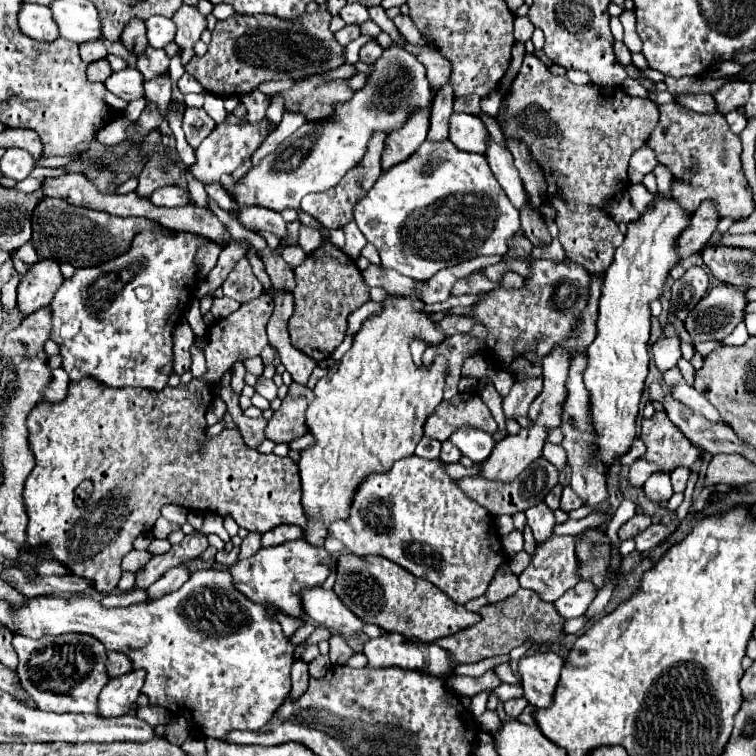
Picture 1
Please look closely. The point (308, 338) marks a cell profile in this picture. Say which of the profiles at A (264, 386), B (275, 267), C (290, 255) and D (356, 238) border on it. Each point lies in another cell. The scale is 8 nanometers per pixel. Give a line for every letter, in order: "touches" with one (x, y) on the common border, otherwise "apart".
A: apart
B: touches (295, 280)
C: touches (300, 263)
D: touches (347, 255)

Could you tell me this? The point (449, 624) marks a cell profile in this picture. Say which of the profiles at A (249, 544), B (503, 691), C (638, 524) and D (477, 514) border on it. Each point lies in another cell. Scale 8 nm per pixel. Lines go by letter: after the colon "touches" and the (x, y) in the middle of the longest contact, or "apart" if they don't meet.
A: apart
B: apart
C: apart
D: touches (411, 573)

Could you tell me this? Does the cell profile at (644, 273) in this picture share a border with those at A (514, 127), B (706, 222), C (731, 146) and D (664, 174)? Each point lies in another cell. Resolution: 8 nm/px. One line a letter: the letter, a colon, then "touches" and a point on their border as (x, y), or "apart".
A: touches (613, 255)
B: touches (681, 234)
C: touches (681, 204)
D: touches (664, 197)

